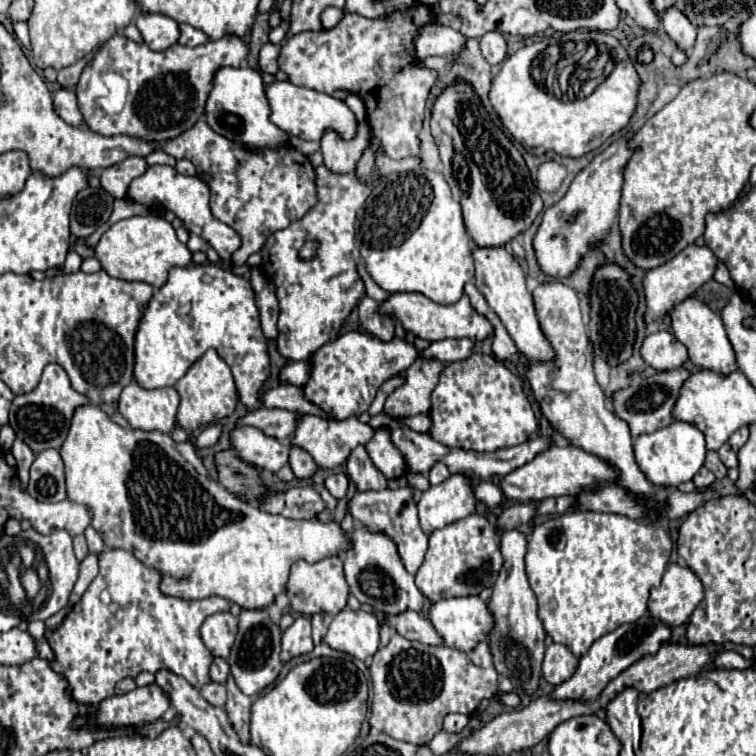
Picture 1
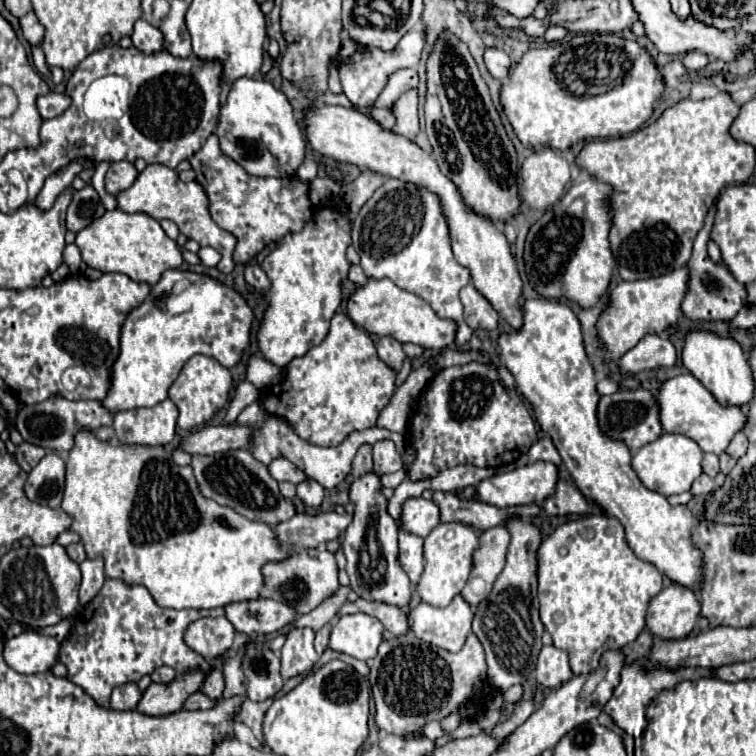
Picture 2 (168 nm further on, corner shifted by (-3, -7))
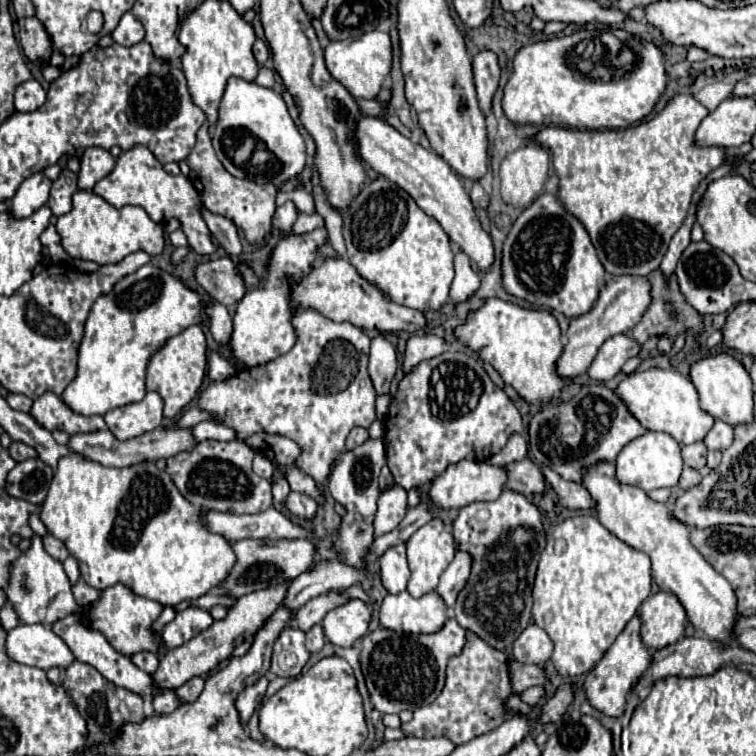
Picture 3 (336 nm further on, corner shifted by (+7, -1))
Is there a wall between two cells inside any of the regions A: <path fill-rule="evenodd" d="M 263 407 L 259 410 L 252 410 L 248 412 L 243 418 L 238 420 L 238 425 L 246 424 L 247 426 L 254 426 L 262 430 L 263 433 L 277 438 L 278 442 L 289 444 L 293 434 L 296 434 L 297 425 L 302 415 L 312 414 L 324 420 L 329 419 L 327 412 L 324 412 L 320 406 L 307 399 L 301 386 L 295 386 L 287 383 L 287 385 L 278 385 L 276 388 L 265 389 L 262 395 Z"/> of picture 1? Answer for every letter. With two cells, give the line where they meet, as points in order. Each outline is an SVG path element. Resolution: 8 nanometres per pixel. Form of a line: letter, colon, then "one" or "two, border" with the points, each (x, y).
A: two, border (263, 407), (291, 409), (301, 415)

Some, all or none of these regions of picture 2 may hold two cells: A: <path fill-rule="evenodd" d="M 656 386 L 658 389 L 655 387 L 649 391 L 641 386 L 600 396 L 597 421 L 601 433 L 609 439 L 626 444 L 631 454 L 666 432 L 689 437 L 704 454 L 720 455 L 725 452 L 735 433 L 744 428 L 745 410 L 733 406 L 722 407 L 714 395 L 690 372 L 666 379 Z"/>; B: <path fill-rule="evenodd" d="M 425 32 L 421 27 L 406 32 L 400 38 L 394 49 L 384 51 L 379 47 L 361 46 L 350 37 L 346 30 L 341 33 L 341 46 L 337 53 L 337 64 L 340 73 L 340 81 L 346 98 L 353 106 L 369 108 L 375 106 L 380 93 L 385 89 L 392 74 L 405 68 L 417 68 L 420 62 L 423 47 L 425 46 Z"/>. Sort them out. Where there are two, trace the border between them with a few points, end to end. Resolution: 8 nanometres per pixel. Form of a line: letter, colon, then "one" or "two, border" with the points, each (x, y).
A: two, border (654, 389), (653, 397), (658, 409), (659, 425), (663, 431)
B: one

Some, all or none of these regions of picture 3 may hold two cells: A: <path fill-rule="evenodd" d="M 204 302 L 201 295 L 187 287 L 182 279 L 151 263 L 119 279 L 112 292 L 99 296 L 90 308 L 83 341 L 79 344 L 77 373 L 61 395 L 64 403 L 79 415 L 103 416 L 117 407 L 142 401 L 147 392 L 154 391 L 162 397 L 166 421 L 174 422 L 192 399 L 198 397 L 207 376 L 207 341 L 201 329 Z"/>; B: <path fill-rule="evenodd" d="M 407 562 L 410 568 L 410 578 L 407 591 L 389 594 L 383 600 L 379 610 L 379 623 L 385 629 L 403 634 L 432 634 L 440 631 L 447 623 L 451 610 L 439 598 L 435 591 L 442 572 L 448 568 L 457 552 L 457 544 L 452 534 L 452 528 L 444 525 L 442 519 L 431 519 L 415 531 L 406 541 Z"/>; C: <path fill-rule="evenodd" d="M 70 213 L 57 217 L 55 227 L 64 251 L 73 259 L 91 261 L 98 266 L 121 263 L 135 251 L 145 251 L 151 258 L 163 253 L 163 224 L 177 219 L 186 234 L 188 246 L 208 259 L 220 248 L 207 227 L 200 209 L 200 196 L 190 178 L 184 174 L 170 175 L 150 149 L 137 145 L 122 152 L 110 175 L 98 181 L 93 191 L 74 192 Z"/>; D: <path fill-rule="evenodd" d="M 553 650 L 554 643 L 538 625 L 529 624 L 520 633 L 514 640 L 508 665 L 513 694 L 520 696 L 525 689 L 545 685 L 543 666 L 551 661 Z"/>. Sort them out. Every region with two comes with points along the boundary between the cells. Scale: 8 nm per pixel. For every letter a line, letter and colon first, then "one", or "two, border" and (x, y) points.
A: two, border (200, 326), (194, 323), (184, 328), (169, 338), (149, 358), (145, 374), (147, 391)
B: two, border (434, 591), (419, 597), (406, 592)
C: two, border (92, 192), (95, 192), (118, 208), (126, 204), (141, 206), (153, 220), (162, 224)
D: two, border (512, 658), (514, 657), (526, 664), (542, 666)

